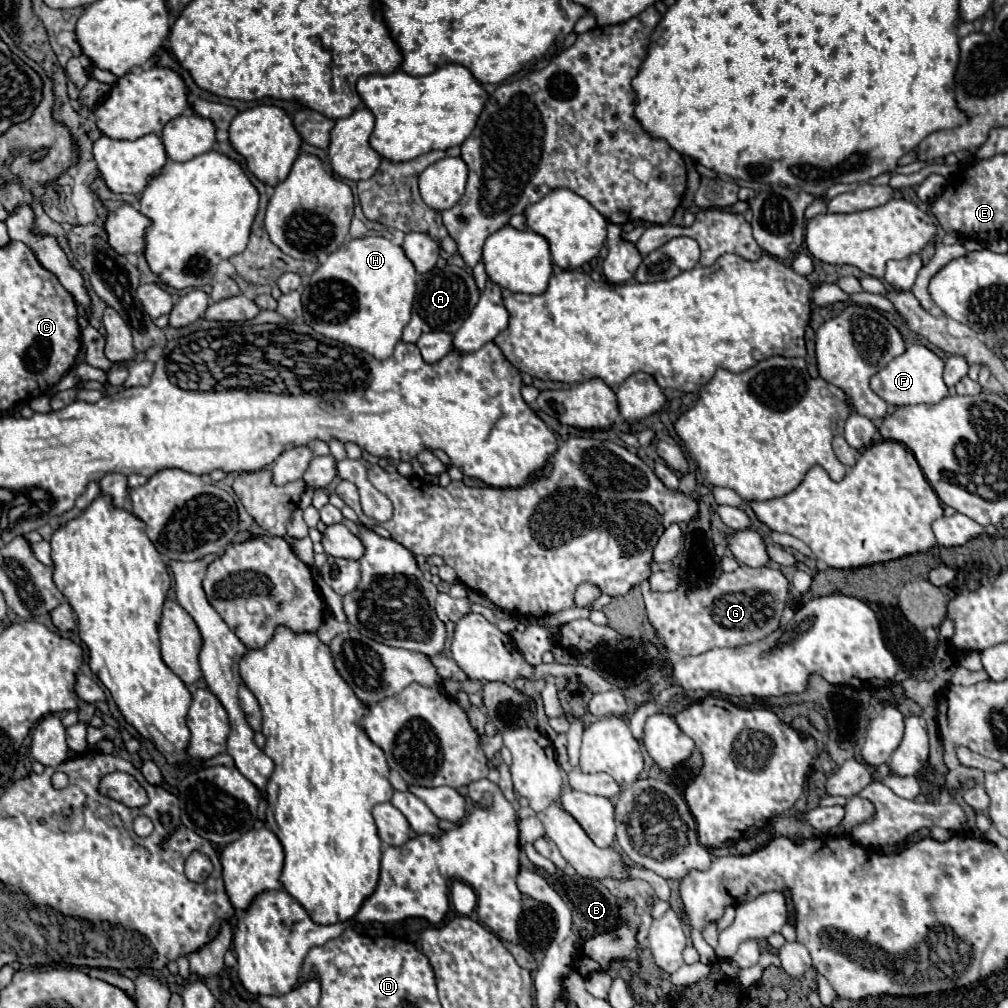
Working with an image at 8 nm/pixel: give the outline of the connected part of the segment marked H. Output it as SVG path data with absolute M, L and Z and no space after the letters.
M369 235L349 239L321 263L303 289L303 319L317 333L371 353L375 359L393 355L411 319L417 271L401 245Z

